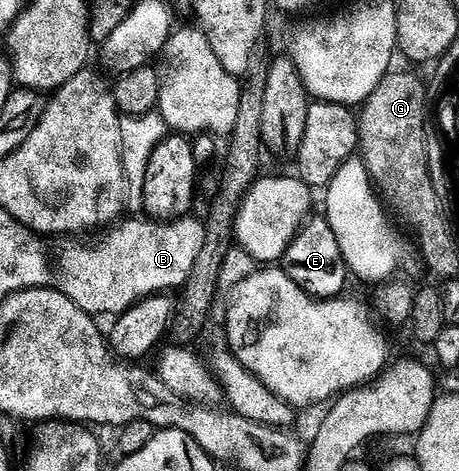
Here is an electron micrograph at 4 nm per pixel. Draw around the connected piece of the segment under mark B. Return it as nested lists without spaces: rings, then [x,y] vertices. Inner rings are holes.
[[[137,216],[131,218],[124,228],[117,230],[118,228],[112,229],[109,233],[111,233],[107,239],[105,239],[101,244],[89,248],[87,246],[81,246],[74,250],[72,256],[65,256],[61,260],[61,272],[63,274],[63,282],[61,289],[62,292],[69,298],[75,305],[80,309],[85,311],[88,314],[93,315],[95,318],[100,318],[100,316],[111,316],[113,318],[118,317],[124,314],[126,311],[130,309],[130,307],[137,305],[138,302],[150,296],[157,296],[164,292],[169,292],[165,290],[173,290],[175,288],[183,288],[186,285],[186,282],[190,278],[190,274],[193,270],[193,266],[195,266],[195,261],[197,260],[200,252],[202,252],[204,248],[204,244],[206,244],[206,232],[204,225],[199,221],[199,223],[195,222],[192,224],[191,228],[187,226],[181,226],[185,224],[180,224],[177,222],[163,222],[159,223],[153,221],[152,219]]]

